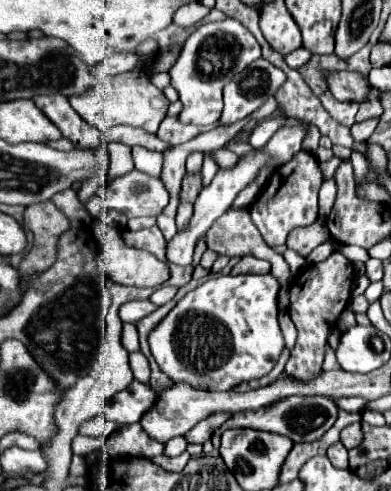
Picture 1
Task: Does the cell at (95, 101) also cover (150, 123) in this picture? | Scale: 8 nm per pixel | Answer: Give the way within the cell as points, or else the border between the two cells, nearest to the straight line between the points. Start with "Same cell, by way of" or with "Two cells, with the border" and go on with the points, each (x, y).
Same cell, by way of (154, 119)

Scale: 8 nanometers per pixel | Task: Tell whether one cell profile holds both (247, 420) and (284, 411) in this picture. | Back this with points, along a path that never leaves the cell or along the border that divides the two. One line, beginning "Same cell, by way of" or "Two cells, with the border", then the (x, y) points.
Same cell, by way of (266, 417)

